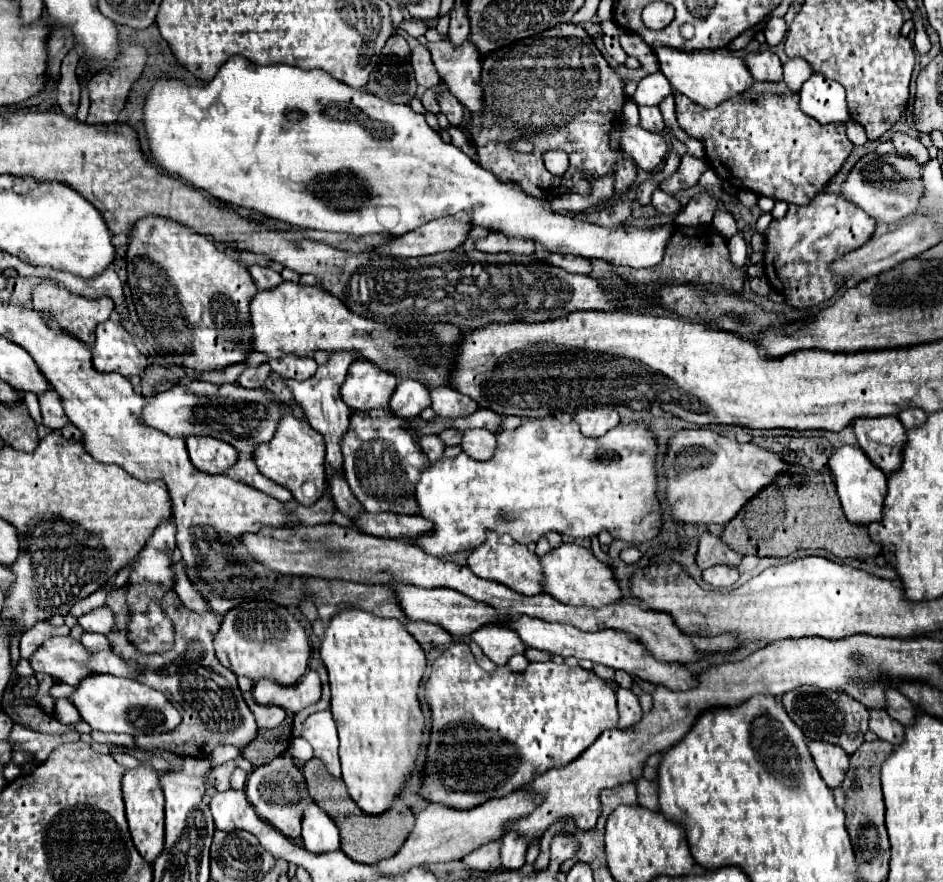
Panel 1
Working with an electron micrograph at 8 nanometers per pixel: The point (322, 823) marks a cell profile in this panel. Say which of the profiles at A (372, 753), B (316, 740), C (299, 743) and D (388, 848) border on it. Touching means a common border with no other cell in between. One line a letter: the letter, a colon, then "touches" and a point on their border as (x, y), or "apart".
A: apart
B: apart
C: apart
D: touches (333, 821)

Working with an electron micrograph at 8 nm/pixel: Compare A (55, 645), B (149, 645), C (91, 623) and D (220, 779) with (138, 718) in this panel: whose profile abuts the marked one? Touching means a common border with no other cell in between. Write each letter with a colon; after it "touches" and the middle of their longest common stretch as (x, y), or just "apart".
A: touches (84, 679)
B: apart
C: apart
D: apart

